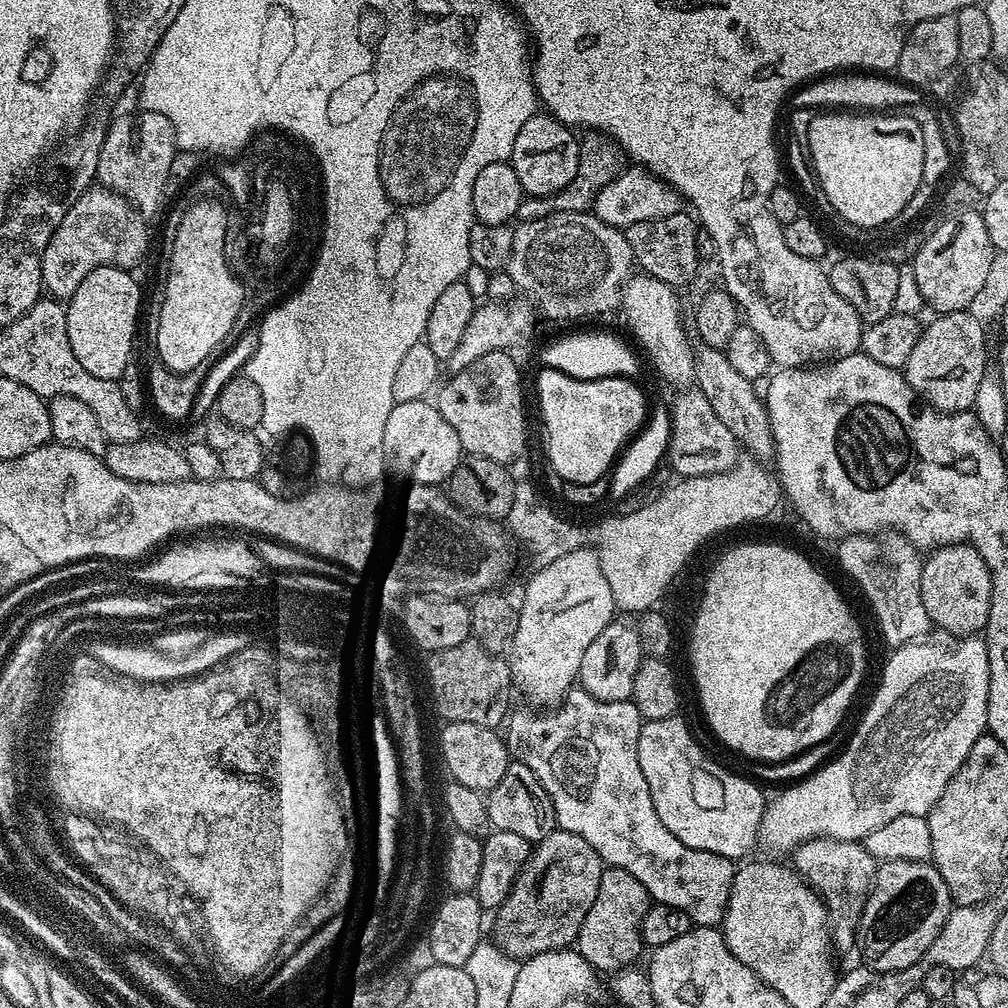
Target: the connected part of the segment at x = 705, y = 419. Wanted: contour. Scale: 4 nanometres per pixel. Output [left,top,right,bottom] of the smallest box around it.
[666,388,741,476]

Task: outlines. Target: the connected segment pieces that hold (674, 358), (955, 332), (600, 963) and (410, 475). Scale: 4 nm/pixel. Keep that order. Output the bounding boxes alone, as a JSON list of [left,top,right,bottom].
[[622,274,699,388],[902,310,990,412],[582,867,650,970],[386,399,465,486]]

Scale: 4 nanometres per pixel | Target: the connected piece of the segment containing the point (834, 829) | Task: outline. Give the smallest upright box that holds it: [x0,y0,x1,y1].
[761,630,990,853]

